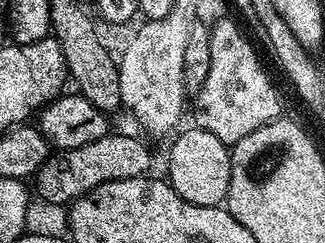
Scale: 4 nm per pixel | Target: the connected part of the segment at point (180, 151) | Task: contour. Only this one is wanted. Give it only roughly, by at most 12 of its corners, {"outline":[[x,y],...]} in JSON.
{"outline":[[189,127],[168,153],[166,180],[186,203],[225,204],[232,154]]}

